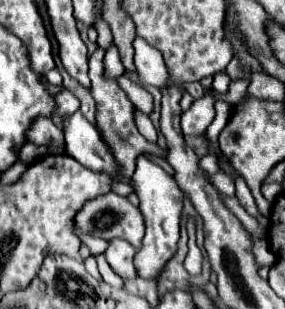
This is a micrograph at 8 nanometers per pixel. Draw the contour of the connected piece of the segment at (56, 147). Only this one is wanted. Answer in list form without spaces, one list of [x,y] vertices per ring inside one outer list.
[[[37,117],[25,131],[25,139],[35,145],[47,145],[51,153],[63,153],[63,133],[55,127],[49,117]]]

